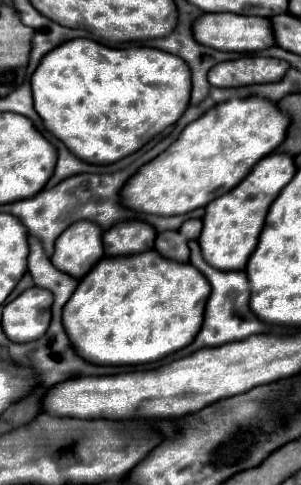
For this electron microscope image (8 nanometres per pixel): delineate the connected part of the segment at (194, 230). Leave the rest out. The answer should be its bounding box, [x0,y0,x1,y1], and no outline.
[180,219,202,239]

